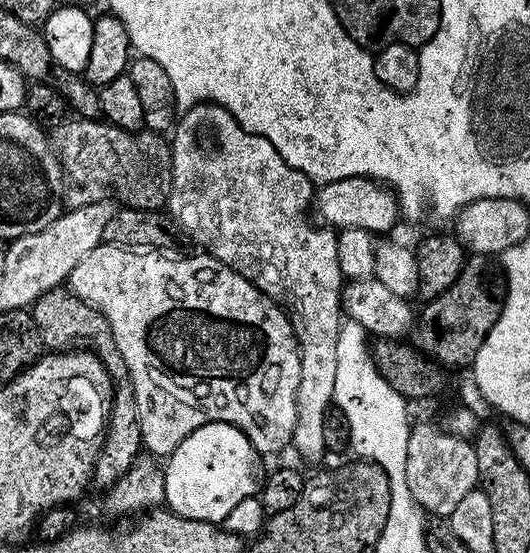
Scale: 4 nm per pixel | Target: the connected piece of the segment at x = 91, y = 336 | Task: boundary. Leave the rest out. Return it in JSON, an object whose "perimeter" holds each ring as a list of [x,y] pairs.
{"perimeter":[[[57,288],[46,292],[30,307],[32,319],[40,329],[45,347],[52,352],[63,352],[77,344],[83,344],[97,354],[102,360],[108,375],[112,377],[112,405],[108,411],[108,424],[104,431],[104,441],[98,457],[96,457],[95,485],[109,488],[132,466],[141,455],[142,443],[139,430],[139,416],[136,411],[134,386],[130,372],[126,368],[126,360],[122,360],[122,352],[118,352],[118,344],[114,344],[114,332],[106,320],[106,316],[95,306],[88,306],[78,295],[67,288]]]}

